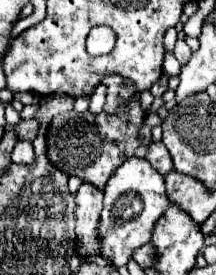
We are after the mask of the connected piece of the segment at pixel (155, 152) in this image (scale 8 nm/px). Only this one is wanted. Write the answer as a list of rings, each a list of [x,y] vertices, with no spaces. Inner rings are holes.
[[[150,142],[148,144],[148,152],[144,156],[160,174],[168,174],[168,170],[172,170],[172,158],[166,150],[166,146],[162,142]]]

